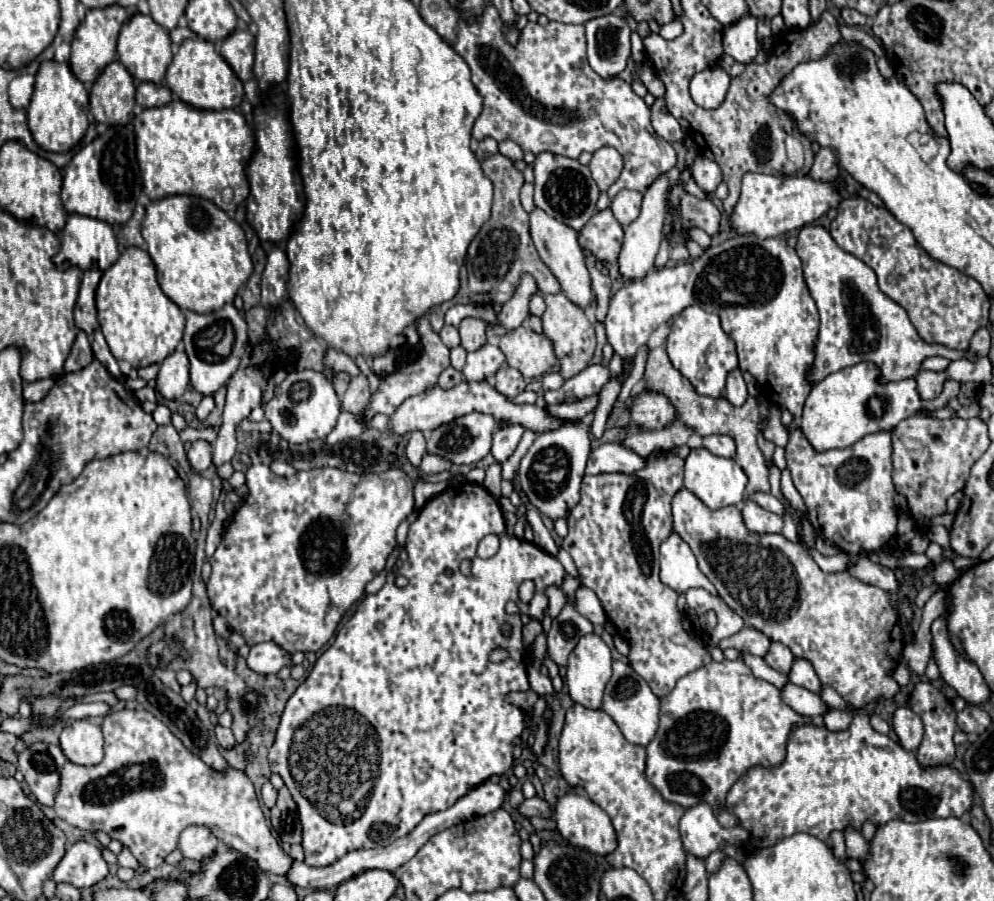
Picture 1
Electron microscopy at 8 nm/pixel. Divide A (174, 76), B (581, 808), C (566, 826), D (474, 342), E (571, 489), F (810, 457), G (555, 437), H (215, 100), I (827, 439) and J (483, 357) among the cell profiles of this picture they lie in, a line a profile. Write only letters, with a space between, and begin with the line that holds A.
A H
B C
D
E G
F
I
J

